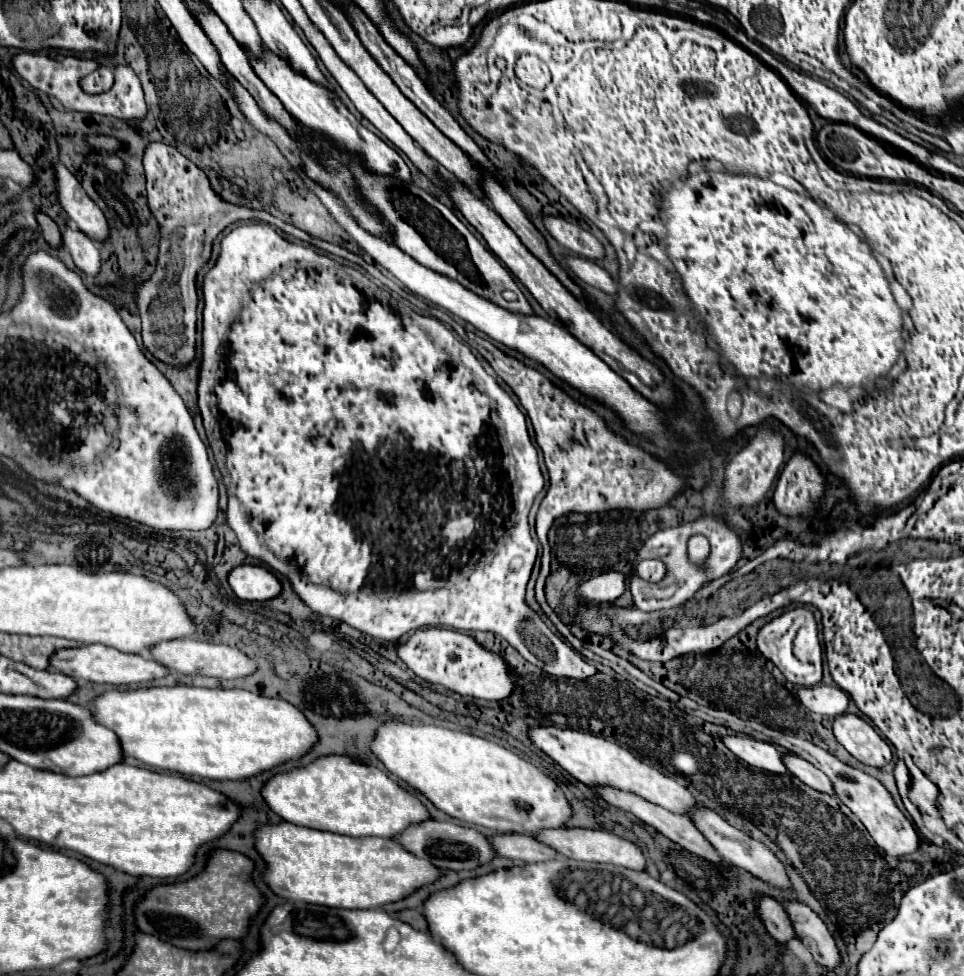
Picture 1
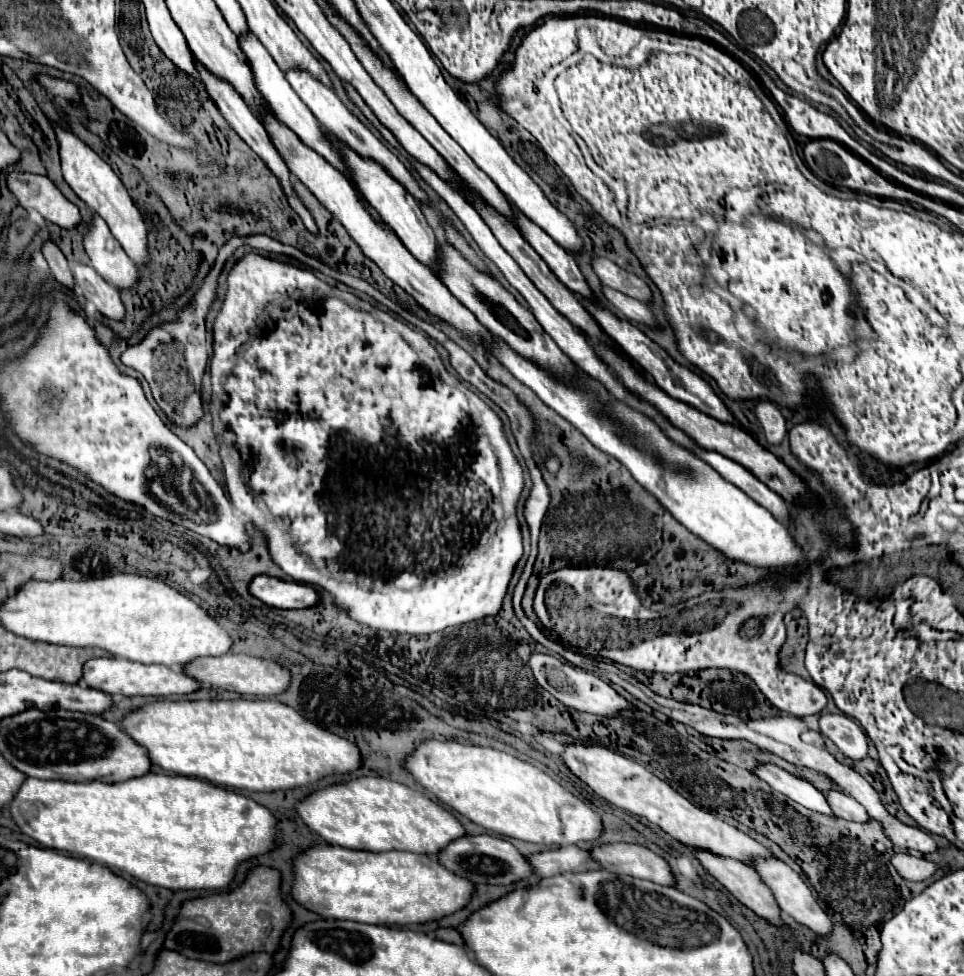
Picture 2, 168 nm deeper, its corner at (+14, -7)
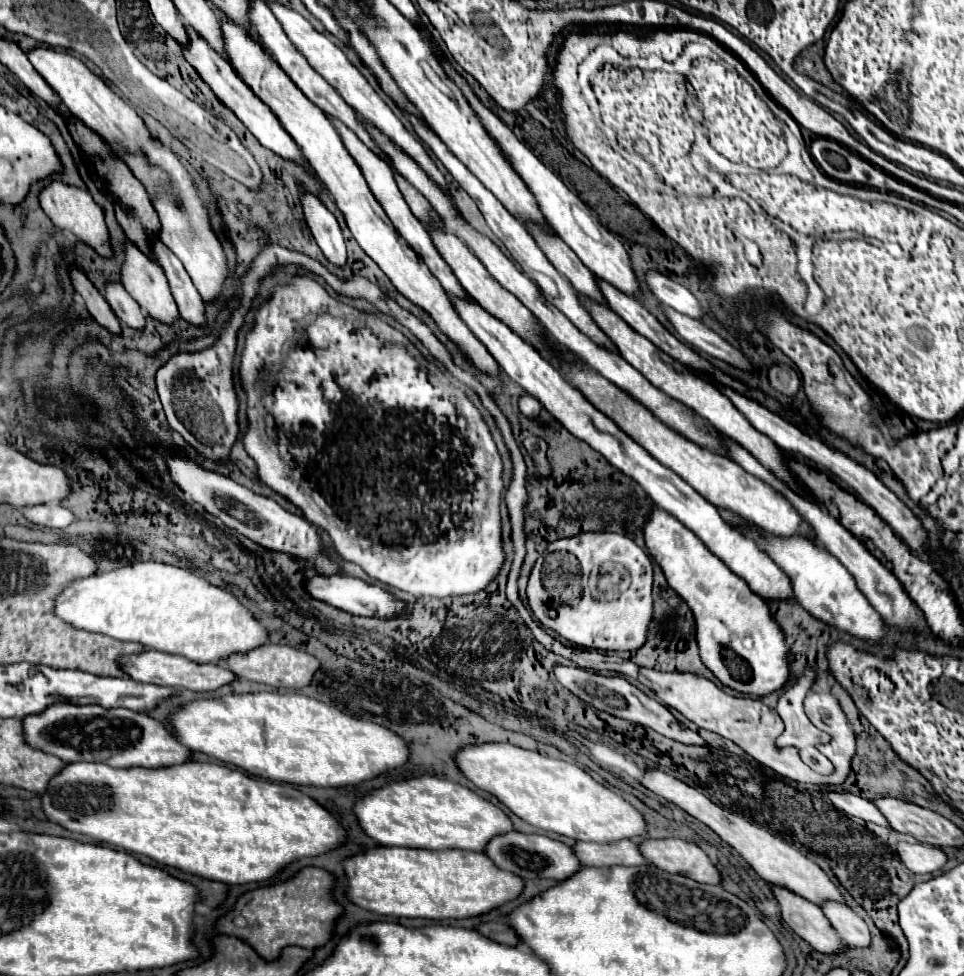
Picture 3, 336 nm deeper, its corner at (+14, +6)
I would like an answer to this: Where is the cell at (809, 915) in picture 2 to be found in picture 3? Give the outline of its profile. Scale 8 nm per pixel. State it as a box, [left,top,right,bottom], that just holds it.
[818,900,870,948]

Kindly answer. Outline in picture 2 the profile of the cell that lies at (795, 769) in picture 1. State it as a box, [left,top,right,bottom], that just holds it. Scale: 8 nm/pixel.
[824,791,870,823]

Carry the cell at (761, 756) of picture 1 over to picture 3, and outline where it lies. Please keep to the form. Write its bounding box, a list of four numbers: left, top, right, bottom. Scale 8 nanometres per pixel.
[826,792,888,826]

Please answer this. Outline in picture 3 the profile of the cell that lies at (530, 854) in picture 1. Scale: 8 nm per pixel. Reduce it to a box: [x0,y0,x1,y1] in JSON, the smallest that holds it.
[572,840,646,866]

